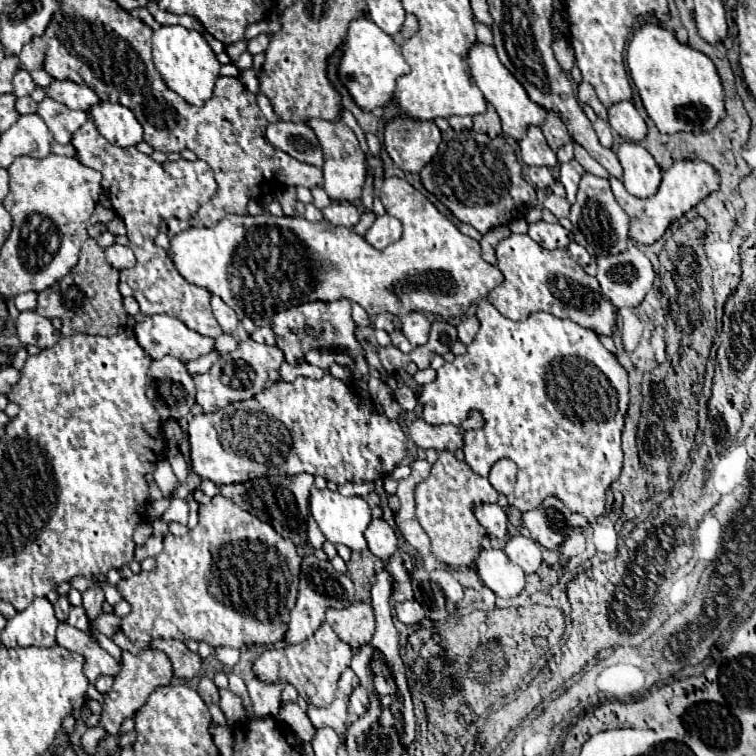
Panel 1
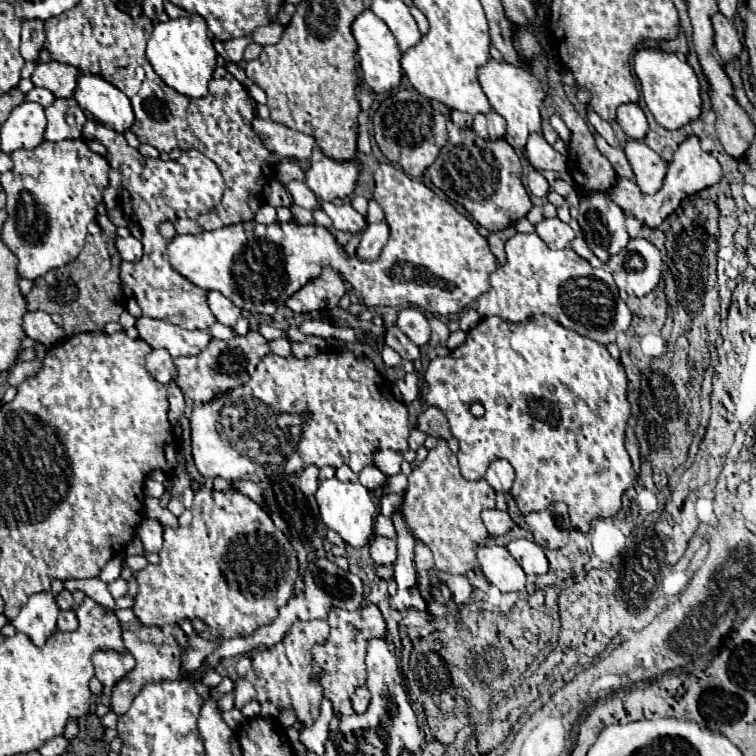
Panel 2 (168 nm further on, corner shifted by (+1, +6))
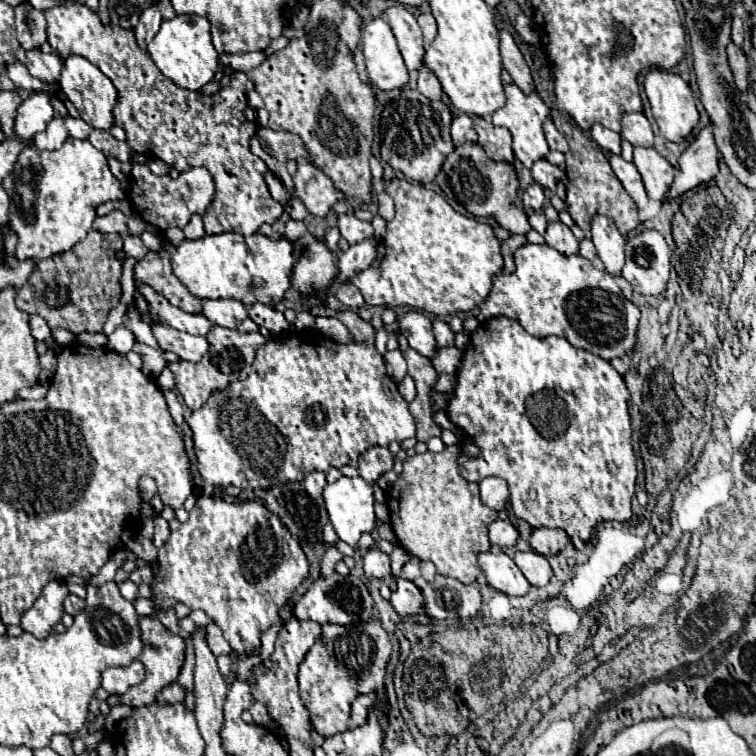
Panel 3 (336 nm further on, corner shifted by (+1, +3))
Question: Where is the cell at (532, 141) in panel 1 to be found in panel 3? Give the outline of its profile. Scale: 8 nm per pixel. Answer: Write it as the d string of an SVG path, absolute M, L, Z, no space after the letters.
M540 158L532 166L532 178L538 184L542 184L546 190L556 192L558 182L564 178L564 170L560 166L556 166L556 164L550 164L546 158Z

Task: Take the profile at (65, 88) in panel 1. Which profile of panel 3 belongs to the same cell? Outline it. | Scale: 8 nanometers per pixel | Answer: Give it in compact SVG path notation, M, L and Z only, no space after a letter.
M30 50L30 52L26 52L26 56L28 56L26 68L34 78L38 78L46 84L58 82L60 70L64 68L64 62L56 52L44 54L42 50Z

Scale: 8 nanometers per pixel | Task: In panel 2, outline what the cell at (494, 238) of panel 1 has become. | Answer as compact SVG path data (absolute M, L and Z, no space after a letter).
M508 227L508 229L504 229L504 231L498 231L498 233L492 233L490 237L488 237L488 243L490 243L490 249L492 249L492 253L496 255L496 259L500 261L500 265L504 265L506 263L506 253L504 253L504 243L512 237L516 233L516 229L514 227Z

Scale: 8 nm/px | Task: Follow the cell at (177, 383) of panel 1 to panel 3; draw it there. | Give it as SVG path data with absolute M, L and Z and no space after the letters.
M140 342L134 344L134 350L140 352L140 356L142 356L142 366L144 366L144 374L146 374L148 378L156 378L156 376L166 368L166 358L162 356L160 350L150 348L150 346L146 346L146 344L140 344Z

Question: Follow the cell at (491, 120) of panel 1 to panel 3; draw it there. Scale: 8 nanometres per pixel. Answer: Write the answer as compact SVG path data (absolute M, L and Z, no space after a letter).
M474 116L474 128L478 132L478 144L486 150L486 154L492 160L506 160L506 162L514 162L514 154L512 154L512 136L506 128L494 126L490 120Z

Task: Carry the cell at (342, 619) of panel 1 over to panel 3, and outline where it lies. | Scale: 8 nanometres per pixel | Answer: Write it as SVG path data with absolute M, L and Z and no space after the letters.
M356 620L348 626L324 624L322 636L308 650L300 664L298 684L306 708L312 712L312 726L324 738L348 730L350 704L358 694L372 694L384 688L386 664L390 658L390 638L380 620Z

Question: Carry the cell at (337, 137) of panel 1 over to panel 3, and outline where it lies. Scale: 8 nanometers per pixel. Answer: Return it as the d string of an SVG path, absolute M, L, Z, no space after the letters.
M308 160L298 162L298 170L294 174L294 190L308 212L314 216L326 216L334 202L344 200L344 194L334 186L334 182Z

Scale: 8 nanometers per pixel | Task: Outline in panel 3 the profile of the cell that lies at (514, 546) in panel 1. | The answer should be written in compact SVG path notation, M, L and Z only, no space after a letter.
M530 550L530 552L516 552L514 554L514 562L516 566L522 570L522 574L526 576L526 580L532 584L532 586L546 586L552 578L552 568L548 564L548 560Z

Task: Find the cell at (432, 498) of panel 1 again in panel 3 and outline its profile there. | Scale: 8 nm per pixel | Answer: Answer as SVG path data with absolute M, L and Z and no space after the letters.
M446 446L438 454L426 452L408 458L396 484L386 494L386 506L394 534L408 554L434 562L442 576L472 584L482 576L476 556L490 550L488 524L498 520L498 512L484 506L478 484L466 482L460 476L456 456L458 446Z

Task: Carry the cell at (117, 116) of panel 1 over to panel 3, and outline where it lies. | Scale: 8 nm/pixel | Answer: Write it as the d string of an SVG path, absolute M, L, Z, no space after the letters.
M70 56L64 60L64 70L62 70L58 84L60 84L62 92L68 96L68 100L76 106L76 110L84 122L88 122L92 128L100 128L100 130L110 130L114 126L112 110L116 108L118 90L112 84L112 80L100 72L98 66L90 64L82 56Z

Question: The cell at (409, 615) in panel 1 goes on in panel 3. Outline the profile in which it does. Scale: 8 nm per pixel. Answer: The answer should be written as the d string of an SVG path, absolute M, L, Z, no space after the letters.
M396 578L396 590L392 592L390 604L400 616L414 616L424 610L422 592L406 578Z

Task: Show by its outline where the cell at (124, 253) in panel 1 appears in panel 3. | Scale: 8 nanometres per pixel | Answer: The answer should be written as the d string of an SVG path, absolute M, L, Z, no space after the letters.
M124 236L124 252L128 258L144 258L148 248L138 236Z

